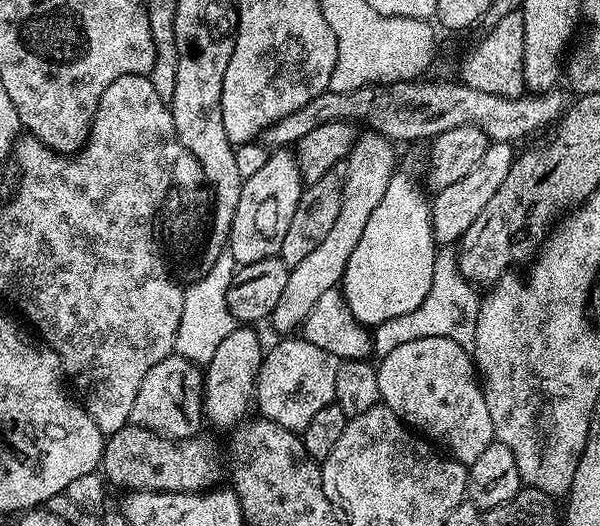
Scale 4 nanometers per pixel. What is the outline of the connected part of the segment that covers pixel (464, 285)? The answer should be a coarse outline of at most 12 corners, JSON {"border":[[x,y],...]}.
{"border":[[436,254],[425,301],[373,331],[376,356],[422,335],[474,348],[480,292]]}

